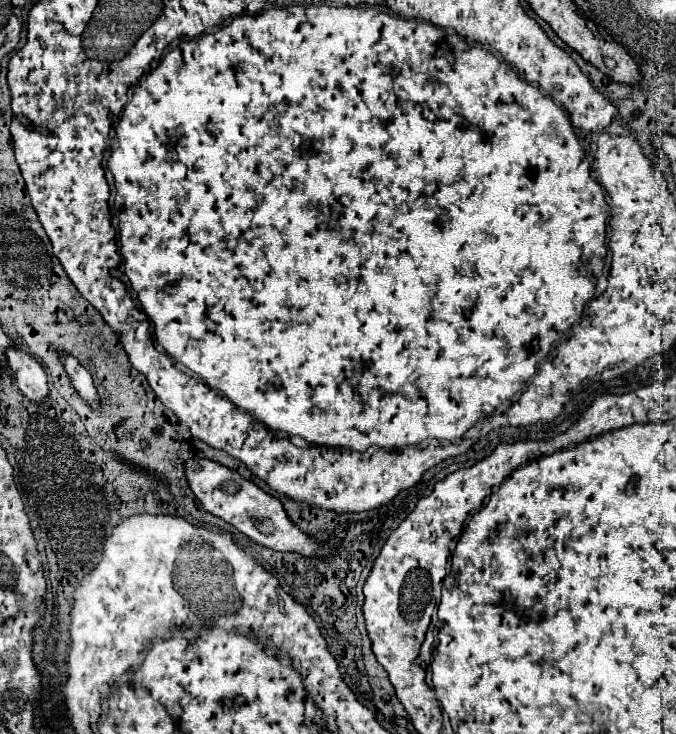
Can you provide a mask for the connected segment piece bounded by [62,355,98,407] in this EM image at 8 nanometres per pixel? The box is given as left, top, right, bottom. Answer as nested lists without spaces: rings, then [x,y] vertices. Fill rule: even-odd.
[[[62,355],[62,363],[72,379],[72,385],[74,389],[80,393],[80,397],[92,405],[92,407],[98,407],[98,393],[94,389],[94,383],[92,383],[92,375],[88,373],[88,369],[84,369],[72,355]]]

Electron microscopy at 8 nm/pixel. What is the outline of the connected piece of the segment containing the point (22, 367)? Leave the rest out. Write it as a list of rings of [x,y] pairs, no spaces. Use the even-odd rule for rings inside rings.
[[[20,347],[6,351],[8,367],[16,377],[16,387],[32,401],[42,401],[48,395],[48,377],[42,365]]]

